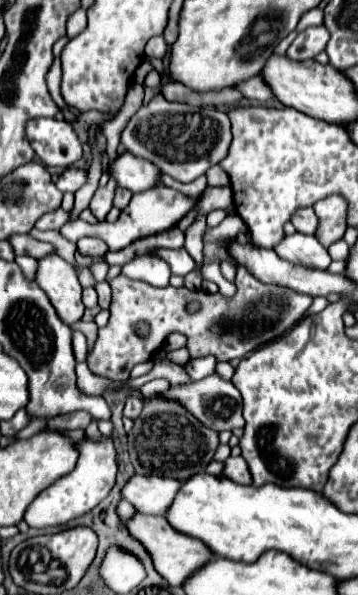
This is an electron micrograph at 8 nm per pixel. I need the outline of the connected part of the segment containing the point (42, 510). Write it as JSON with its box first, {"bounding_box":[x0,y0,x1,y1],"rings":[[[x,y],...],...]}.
{"bounding_box":[26,438,116,528],"rings":[[[84,438],[78,442],[78,462],[74,470],[62,478],[58,478],[52,486],[42,490],[38,498],[32,502],[30,510],[26,512],[26,522],[30,528],[46,528],[66,524],[72,518],[78,518],[98,506],[112,490],[116,482],[116,448],[112,438]]]}

